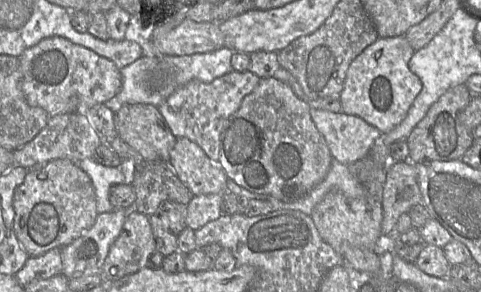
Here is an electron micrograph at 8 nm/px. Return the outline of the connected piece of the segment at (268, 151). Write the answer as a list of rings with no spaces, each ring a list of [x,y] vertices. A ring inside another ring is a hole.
[[[275,77],[260,78],[256,88],[246,95],[240,107],[225,122],[220,137],[220,159],[219,163],[226,173],[228,179],[233,180],[240,186],[257,194],[267,194],[284,202],[293,202],[306,197],[313,188],[319,185],[327,176],[333,157],[324,136],[317,129],[310,113],[310,105],[303,101],[293,92],[291,87]]]

